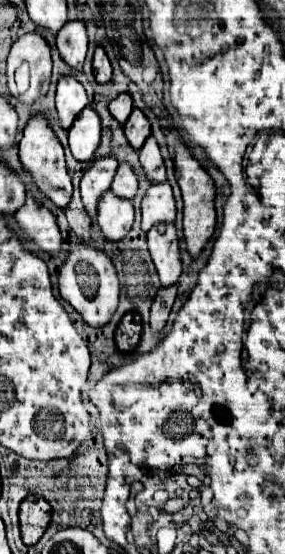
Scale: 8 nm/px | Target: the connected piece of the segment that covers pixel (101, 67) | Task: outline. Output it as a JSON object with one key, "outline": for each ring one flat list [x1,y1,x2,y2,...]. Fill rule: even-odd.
{"outline":[[98,46,96,54,94,54,94,74,96,74,98,84,106,84,112,78,112,66,110,66,110,60,102,46]]}

